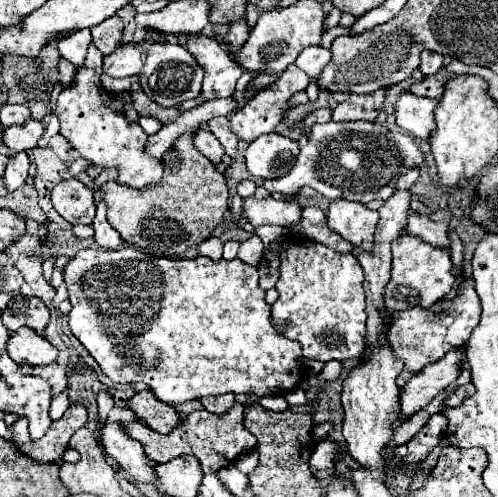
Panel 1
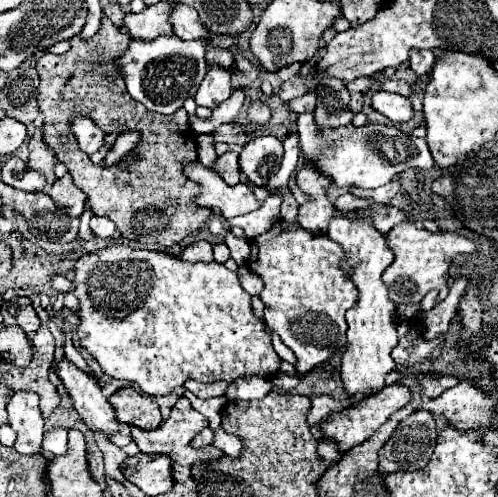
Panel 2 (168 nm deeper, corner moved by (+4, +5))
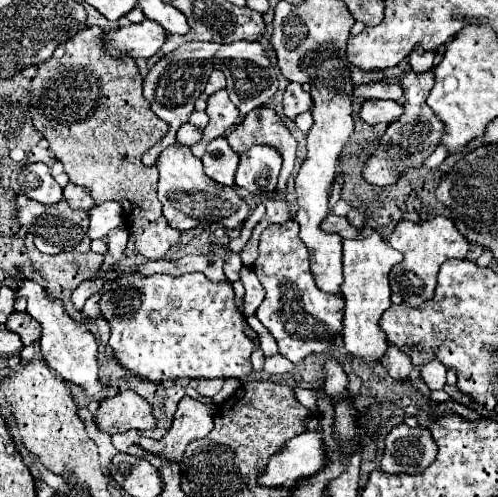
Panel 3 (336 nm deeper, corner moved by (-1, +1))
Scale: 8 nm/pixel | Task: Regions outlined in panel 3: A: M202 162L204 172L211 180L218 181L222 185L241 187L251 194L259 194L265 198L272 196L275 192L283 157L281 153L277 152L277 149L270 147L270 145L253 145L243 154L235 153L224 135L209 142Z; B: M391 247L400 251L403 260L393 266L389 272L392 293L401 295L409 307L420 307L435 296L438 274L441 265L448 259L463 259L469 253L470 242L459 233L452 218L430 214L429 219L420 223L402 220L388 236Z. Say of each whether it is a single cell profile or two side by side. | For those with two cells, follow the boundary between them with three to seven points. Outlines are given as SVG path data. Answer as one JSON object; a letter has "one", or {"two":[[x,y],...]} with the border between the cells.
{"A":{"two":[[240,154],[238,165],[234,172],[234,182],[236,185]]},"B":"one"}

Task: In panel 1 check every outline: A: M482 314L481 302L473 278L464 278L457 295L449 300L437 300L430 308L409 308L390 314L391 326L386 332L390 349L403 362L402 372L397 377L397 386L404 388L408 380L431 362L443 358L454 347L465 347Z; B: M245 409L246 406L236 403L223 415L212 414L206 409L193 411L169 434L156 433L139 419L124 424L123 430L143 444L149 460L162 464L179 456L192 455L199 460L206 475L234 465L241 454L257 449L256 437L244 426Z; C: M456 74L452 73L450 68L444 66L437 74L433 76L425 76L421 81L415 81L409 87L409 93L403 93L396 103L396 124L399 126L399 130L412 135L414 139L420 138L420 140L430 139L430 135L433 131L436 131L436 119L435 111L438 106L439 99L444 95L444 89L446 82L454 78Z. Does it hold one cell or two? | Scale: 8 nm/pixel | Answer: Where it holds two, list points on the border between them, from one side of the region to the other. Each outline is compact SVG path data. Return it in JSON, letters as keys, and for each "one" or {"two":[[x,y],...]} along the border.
{"A":"one","B":"one","C":{"two":[[409,93],[424,96],[438,99]]}}

